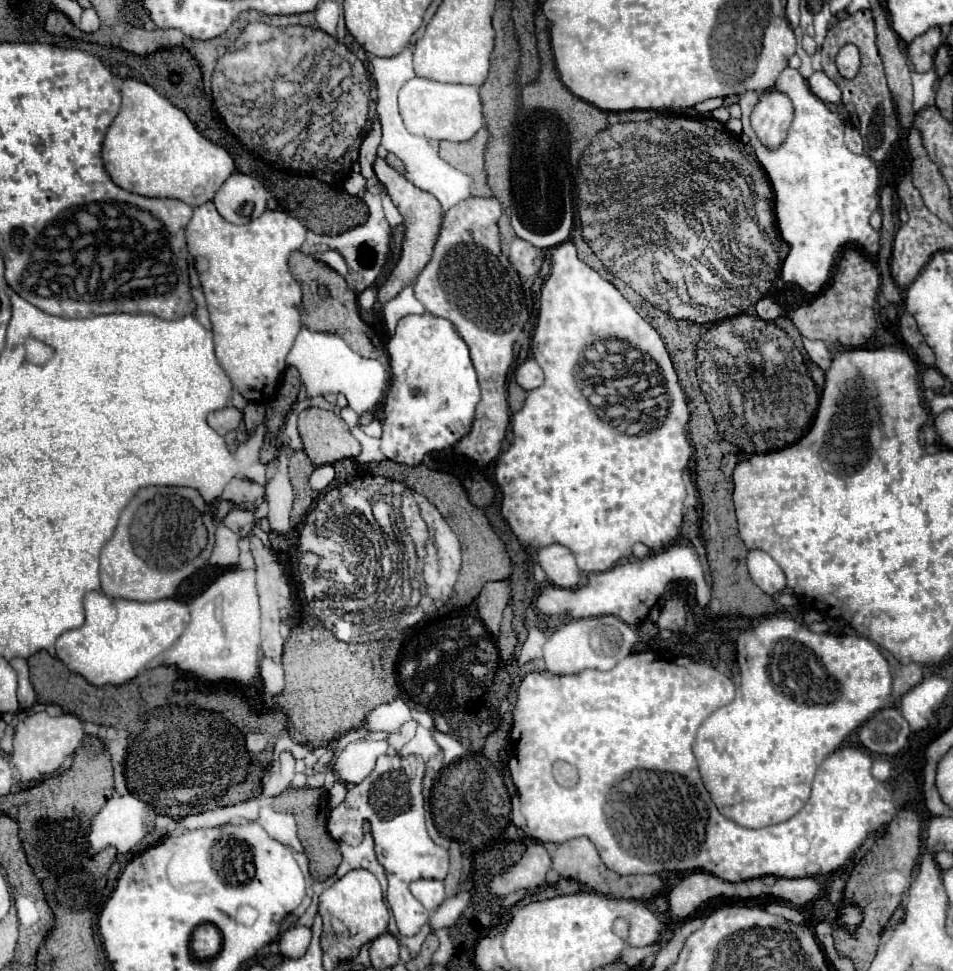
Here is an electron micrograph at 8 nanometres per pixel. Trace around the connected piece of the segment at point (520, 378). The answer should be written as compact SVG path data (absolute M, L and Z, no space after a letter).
M527 358L515 372L515 380L523 390L533 390L539 388L543 384L543 370L539 368L539 364L533 358Z

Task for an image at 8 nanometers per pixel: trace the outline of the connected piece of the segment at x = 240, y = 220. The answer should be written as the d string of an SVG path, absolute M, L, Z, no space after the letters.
M231 174L225 184L219 188L217 196L213 198L213 204L217 208L217 212L229 220L231 224L247 224L249 220L257 220L257 216L261 216L261 212L265 212L267 208L267 190L265 186L247 174Z

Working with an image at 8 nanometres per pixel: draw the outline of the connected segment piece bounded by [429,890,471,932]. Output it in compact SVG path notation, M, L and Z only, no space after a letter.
M465 890L465 892L459 892L457 896L453 896L453 898L447 898L447 900L431 914L431 918L429 918L431 930L437 932L437 930L441 930L441 928L453 926L453 924L457 922L457 918L461 916L461 912L465 910L465 906L467 906L467 902L469 902L469 896L471 896L471 894Z

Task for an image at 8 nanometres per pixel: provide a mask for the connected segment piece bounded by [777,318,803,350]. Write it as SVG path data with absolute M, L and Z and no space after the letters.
M779 318L779 320L777 320L777 326L783 328L783 330L785 330L793 340L795 340L795 344L803 350L803 346L801 346L801 334L799 334L799 330L797 330L797 328L787 320L787 318Z

